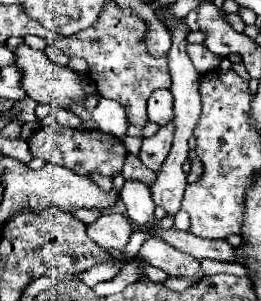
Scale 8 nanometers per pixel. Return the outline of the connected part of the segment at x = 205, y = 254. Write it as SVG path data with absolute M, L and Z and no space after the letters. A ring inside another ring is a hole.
M176 228L160 230L158 236L164 238L168 244L172 244L174 248L198 260L210 258L210 260L222 260L222 262L236 262L236 248L230 246L226 240L202 240L192 232L182 232Z

